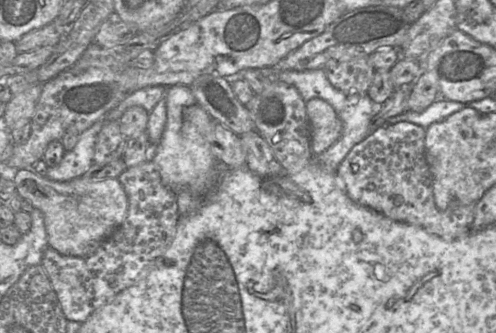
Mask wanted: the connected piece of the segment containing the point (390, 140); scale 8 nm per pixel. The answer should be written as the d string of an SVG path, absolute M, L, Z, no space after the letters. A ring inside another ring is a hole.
M410 122L383 125L356 144L335 171L348 197L356 204L372 209L394 221L411 224L446 241L458 239L471 231L474 208L459 205L441 210L437 207L432 176L425 157L425 129Z

